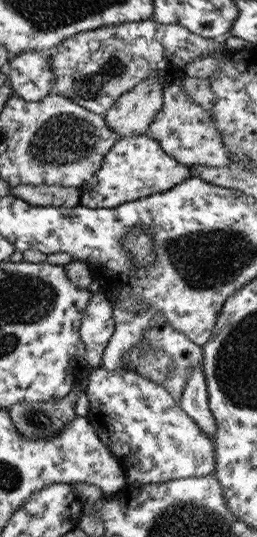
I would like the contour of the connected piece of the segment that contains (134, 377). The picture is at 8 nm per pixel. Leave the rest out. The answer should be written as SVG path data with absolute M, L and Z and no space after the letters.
M101 366L92 367L84 380L86 384L89 411L87 419L96 429L100 441L118 459L124 472L126 484L138 485L165 483L169 480L204 477L212 474L215 466L215 444L198 428L198 423L180 408L180 404L166 391L165 386L155 384L132 370L120 369L109 372Z

